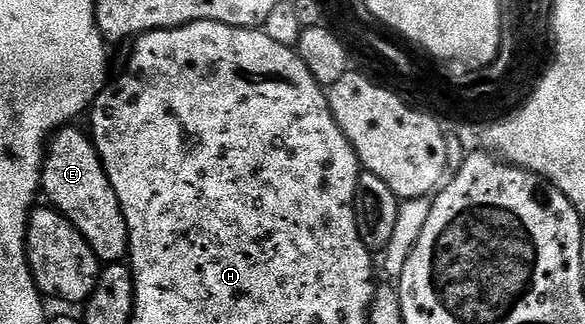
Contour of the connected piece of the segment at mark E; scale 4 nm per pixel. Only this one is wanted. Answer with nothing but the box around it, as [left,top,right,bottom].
[42,127,128,263]

